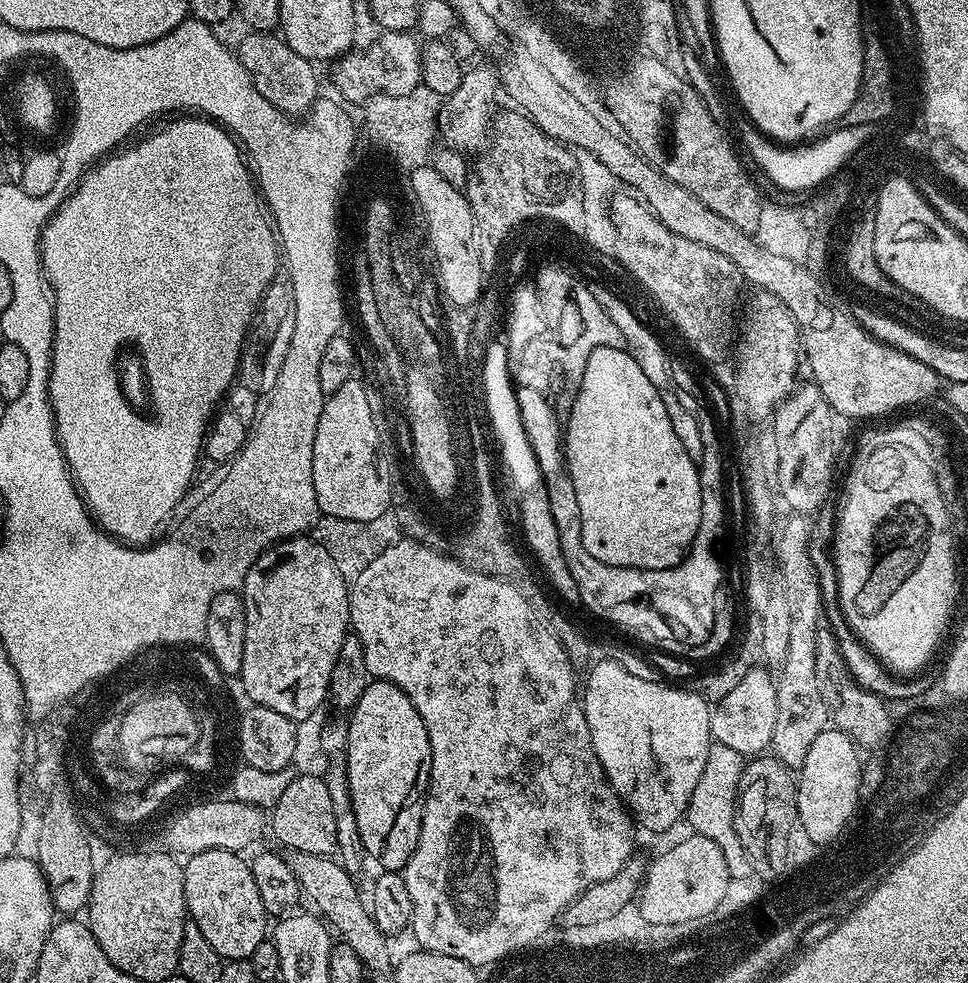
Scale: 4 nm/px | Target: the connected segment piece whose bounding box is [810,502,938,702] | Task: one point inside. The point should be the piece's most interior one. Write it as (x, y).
(865, 667)

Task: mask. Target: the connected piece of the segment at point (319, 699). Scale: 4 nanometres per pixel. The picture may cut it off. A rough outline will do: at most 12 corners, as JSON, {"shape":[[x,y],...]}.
{"shape":[[311,535],[248,568],[239,679],[304,722],[350,634],[346,579]]}

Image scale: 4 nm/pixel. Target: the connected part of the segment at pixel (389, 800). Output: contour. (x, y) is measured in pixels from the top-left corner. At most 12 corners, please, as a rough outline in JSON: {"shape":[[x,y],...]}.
{"shape":[[373,679],[350,709],[363,851],[408,865],[432,755],[414,702]]}

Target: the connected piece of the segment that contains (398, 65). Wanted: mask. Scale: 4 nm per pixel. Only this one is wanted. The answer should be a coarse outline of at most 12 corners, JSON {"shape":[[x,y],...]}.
{"shape":[[383,31],[333,63],[348,104],[377,94],[412,96],[421,43]]}

